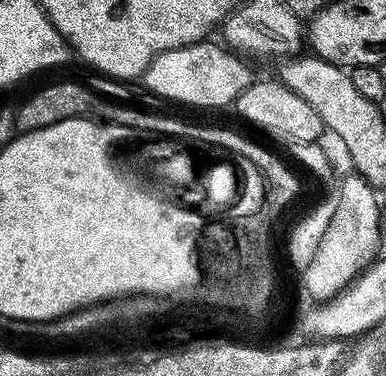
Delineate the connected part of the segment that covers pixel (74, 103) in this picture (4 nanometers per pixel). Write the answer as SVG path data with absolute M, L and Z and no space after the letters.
M66 78L59 79L55 87L49 87L42 92L42 96L37 96L32 100L22 112L22 119L17 122L17 127L22 132L35 132L44 126L56 126L56 122L65 120L77 120L79 118L93 118L99 122L109 122L130 126L142 134L157 134L159 137L167 136L187 136L189 140L201 142L203 145L217 144L219 148L227 148L233 152L235 157L251 160L258 164L262 160L262 148L254 140L249 140L246 136L241 136L238 132L233 132L230 128L209 128L206 124L185 124L182 120L177 120L174 116L157 116L154 112L141 112L138 108L125 108L122 104L113 104L110 100L105 100L102 96L97 96L90 88L85 88L82 84L73 84Z

